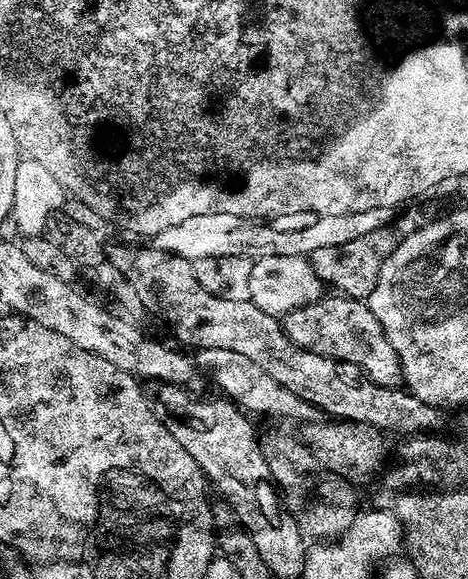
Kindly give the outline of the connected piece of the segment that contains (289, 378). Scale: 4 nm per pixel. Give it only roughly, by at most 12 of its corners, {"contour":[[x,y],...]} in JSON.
{"contour":[[106,246],[144,310],[192,350],[237,351],[328,418],[434,434],[444,414],[280,318],[217,298],[192,262]]}

